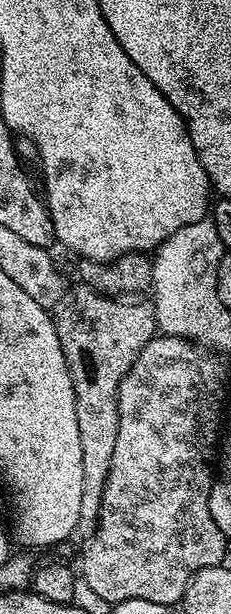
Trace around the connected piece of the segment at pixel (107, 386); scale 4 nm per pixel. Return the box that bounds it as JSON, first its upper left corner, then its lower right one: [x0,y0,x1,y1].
[54,286,157,540]

